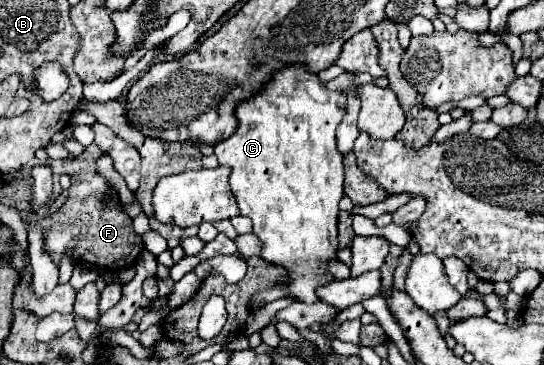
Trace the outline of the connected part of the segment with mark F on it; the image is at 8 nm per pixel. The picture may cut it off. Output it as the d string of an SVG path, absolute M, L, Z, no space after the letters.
M90 144L80 156L74 160L52 160L54 174L68 174L72 178L72 186L68 190L68 200L62 204L58 212L52 216L38 220L36 214L30 212L28 204L22 216L26 230L30 226L38 226L44 232L44 248L50 254L52 262L58 266L64 256L68 256L76 264L90 264L106 270L128 268L136 262L140 252L144 250L142 240L134 234L133 220L120 212L116 202L106 202L106 196L116 196L116 190L96 172L96 160L102 156L102 150L96 144Z

